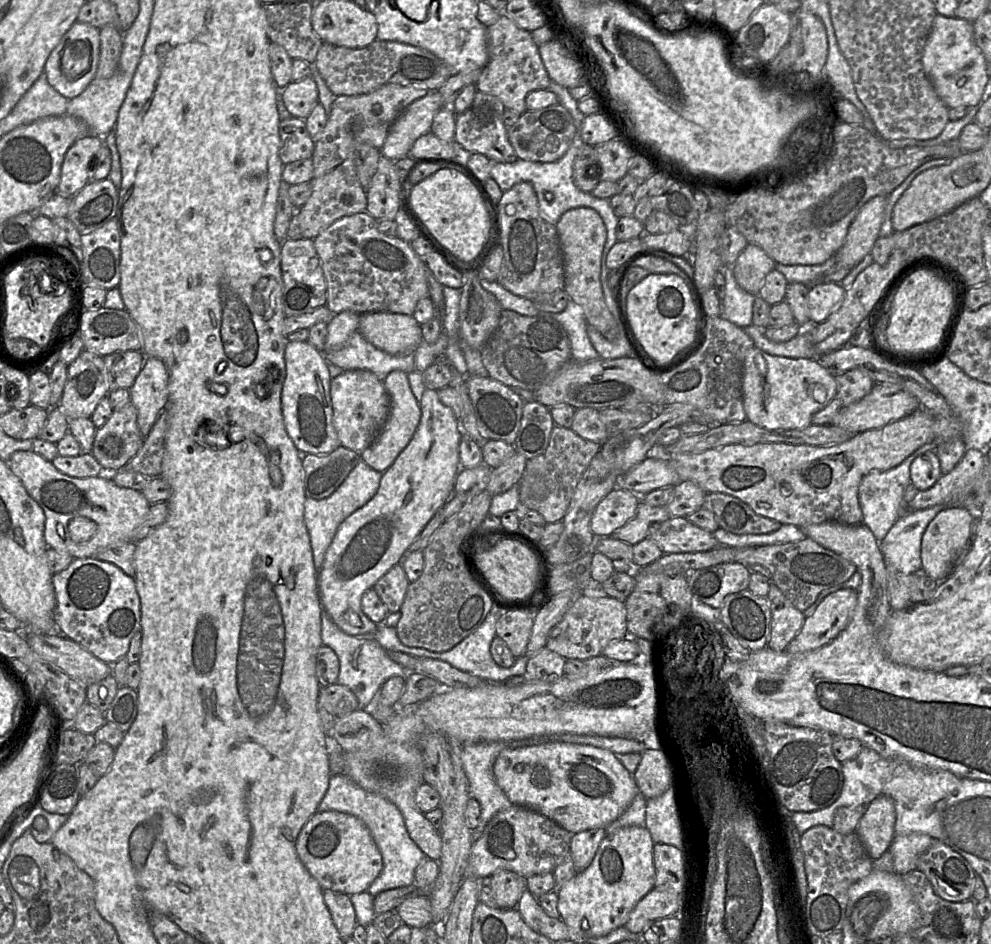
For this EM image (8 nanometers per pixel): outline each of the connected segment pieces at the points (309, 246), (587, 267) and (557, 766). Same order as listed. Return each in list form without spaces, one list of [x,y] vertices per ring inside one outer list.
[[[286,239],[281,245],[283,308],[285,316],[311,312],[327,303],[327,284],[322,265],[312,239]]]
[[[589,207],[572,208],[560,217],[556,230],[563,253],[563,289],[582,308],[586,322],[607,340],[614,340],[618,334],[618,323],[607,308],[600,282],[601,256],[607,237],[601,216]]]
[[[557,741],[502,750],[493,766],[497,785],[512,803],[540,813],[572,835],[605,828],[639,793],[630,774],[608,750]]]

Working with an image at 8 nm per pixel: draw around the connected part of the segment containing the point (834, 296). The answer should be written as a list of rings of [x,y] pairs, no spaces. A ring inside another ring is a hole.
[[[815,283],[809,287],[810,324],[819,324],[842,304],[846,290],[840,283]]]

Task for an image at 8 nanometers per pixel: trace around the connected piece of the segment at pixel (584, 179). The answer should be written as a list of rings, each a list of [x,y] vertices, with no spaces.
[[[583,144],[573,163],[573,183],[584,192],[592,192],[600,182],[601,167],[595,147]]]

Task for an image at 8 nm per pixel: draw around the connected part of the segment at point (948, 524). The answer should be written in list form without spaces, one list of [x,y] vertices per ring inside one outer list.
[[[950,507],[940,511],[926,528],[921,541],[922,568],[937,582],[953,572],[958,559],[971,547],[971,524],[974,517],[964,507]]]

